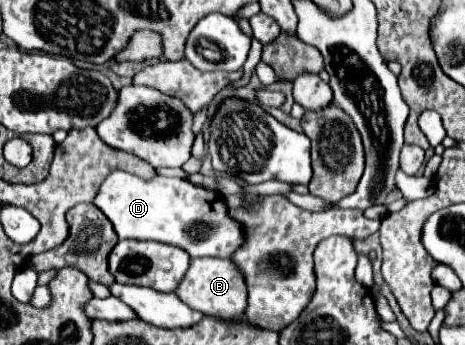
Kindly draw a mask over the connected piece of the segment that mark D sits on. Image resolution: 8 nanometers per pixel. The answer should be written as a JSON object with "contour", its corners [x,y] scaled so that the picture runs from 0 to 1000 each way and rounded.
{"contour":[[[243,496],[200,577],[226,629],[243,646],[256,693],[320,693],[398,722],[411,745],[475,745],[492,751],[497,733],[523,704],[523,658],[488,623],[480,571],[381,513],[303,519],[269,496]]]}

